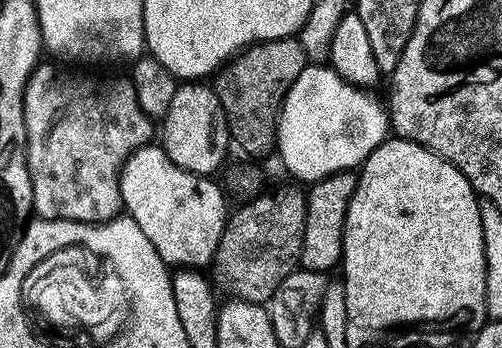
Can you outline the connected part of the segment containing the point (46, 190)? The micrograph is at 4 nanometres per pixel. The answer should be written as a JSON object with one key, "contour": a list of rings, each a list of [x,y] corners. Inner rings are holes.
{"contour":[[[37,65],[24,89],[24,155],[32,185],[32,208],[36,218],[71,222],[109,222],[121,213],[120,169],[136,150],[154,138],[154,122],[139,104],[136,88],[127,77],[99,82],[59,74],[52,66]]]}

